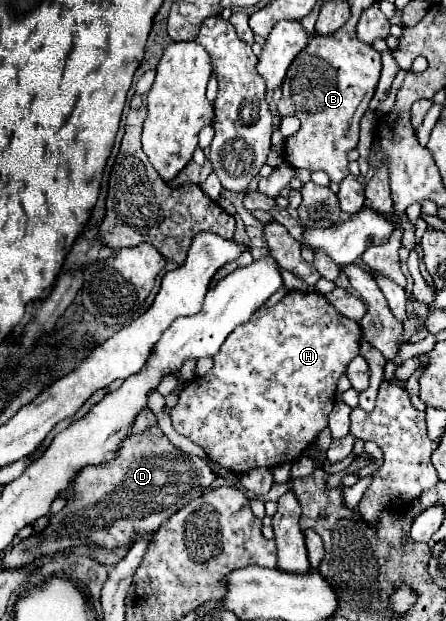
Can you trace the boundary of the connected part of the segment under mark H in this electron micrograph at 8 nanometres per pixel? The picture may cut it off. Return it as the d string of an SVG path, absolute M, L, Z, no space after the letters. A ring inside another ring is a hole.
M289 291L275 307L261 307L255 315L253 321L249 321L249 325L239 325L237 329L233 329L233 337L229 337L229 341L225 341L225 345L221 345L219 353L215 355L215 365L211 367L211 371L205 377L199 377L195 381L189 383L189 387L181 393L177 407L171 411L171 421L177 433L189 437L193 443L197 443L213 461L217 461L221 467L233 471L233 473L247 473L251 469L257 467L267 467L267 469L275 469L283 463L293 463L297 461L307 447L315 441L315 437L319 435L321 429L327 427L327 417L333 409L335 403L335 391L337 391L337 381L339 377L345 373L347 365L351 363L351 359L355 359L359 355L359 339L361 339L361 329L359 323L341 315L321 293L315 291Z

